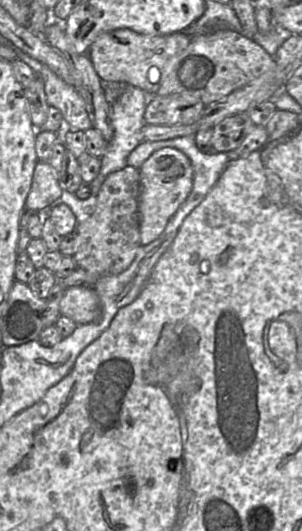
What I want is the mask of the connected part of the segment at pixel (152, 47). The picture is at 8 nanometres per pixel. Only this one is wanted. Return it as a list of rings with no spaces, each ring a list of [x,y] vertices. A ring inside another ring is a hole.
[[[121,28],[98,36],[87,55],[104,83],[125,83],[153,94],[159,88],[160,69],[170,57],[185,49],[190,39],[191,36],[183,32],[151,36]]]

